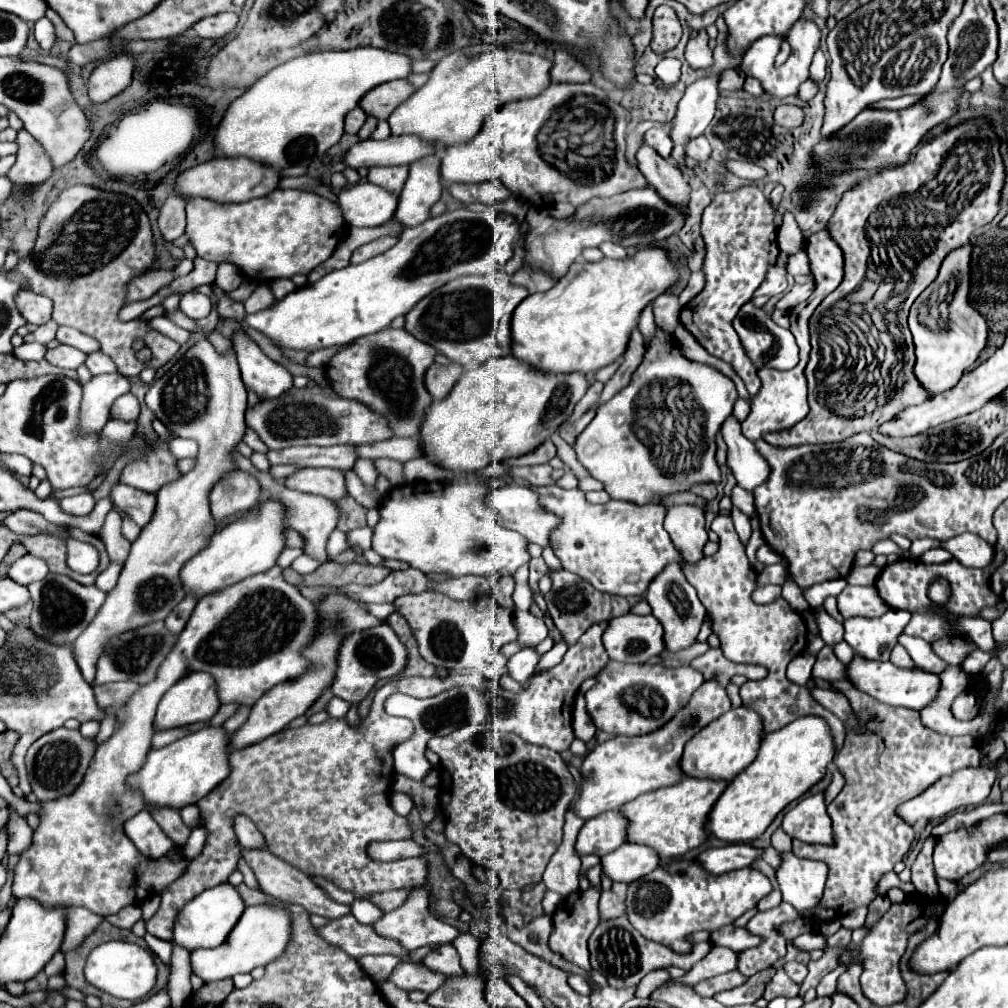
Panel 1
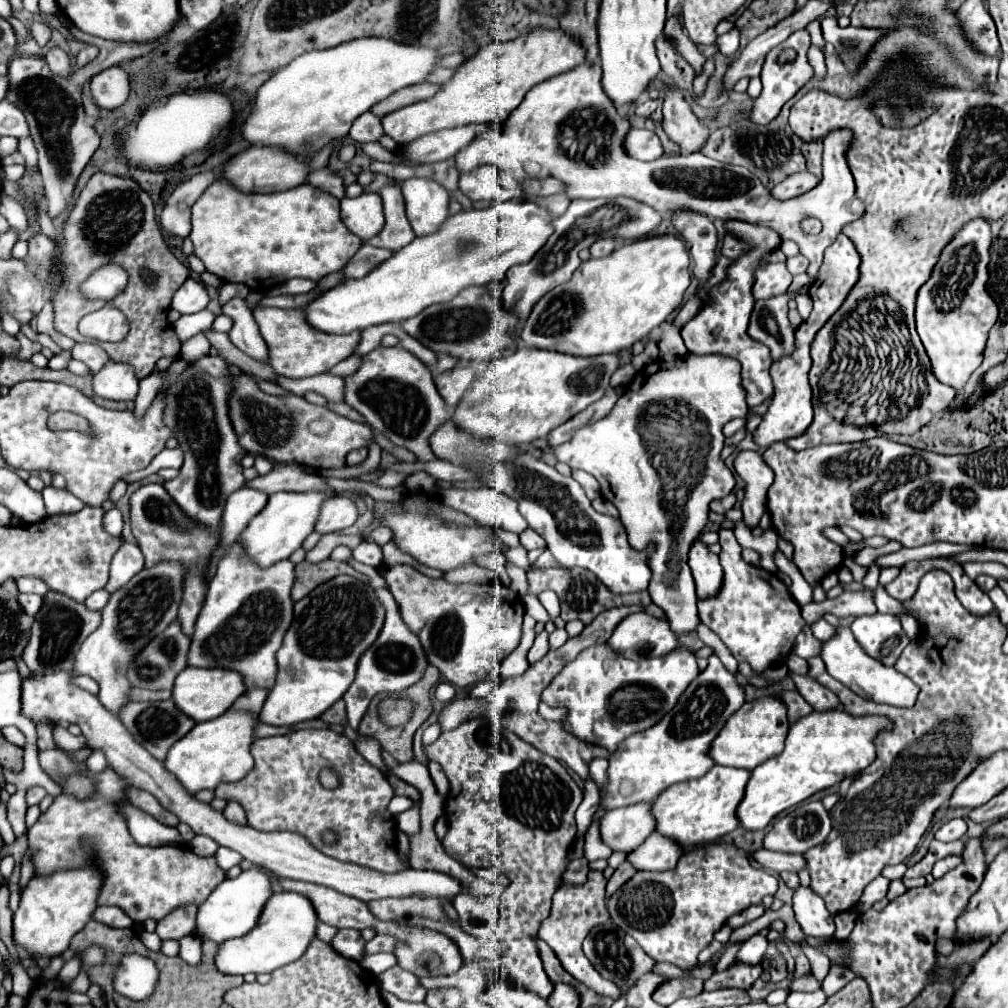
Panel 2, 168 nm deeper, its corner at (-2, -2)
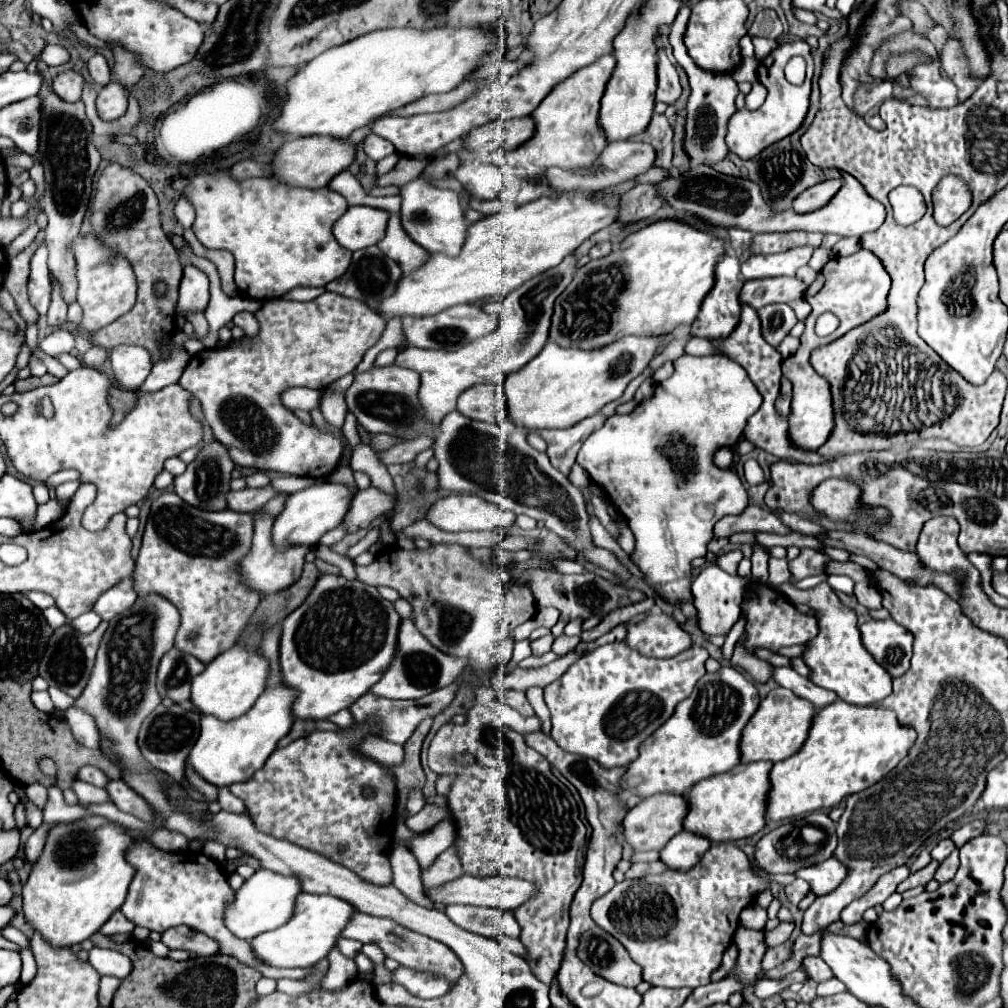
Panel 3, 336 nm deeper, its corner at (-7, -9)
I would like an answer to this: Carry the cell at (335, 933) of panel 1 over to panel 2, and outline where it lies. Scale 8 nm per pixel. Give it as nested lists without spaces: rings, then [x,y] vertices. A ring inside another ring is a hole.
[[[344,928],[344,930],[338,930],[334,940],[332,940],[332,946],[334,950],[338,950],[342,956],[350,958],[350,960],[356,960],[360,962],[364,958],[364,946],[366,946],[366,940],[362,938],[362,934],[354,928]]]

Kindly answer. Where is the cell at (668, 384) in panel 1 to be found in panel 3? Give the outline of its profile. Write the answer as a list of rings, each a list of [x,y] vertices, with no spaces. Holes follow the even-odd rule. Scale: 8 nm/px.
[[[685,353],[673,361],[673,367],[675,373],[655,387],[649,401],[643,401],[627,415],[613,415],[601,429],[591,433],[577,455],[577,463],[587,469],[607,499],[629,521],[637,543],[631,559],[647,575],[647,583],[671,605],[677,605],[677,601],[691,601],[691,561],[705,557],[715,523],[725,515],[739,515],[747,507],[747,491],[739,477],[735,471],[717,469],[713,455],[723,445],[739,439],[747,419],[761,407],[763,397],[747,371],[727,355],[693,357]],[[683,453],[689,453],[687,461],[683,461]]]

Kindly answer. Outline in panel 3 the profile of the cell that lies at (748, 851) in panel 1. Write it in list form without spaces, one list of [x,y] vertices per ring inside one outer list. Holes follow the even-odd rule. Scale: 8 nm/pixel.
[[[835,857],[819,863],[819,865],[811,865],[805,867],[801,871],[797,871],[797,877],[805,879],[817,897],[831,893],[833,889],[839,887],[839,883],[847,877],[847,865],[835,861]]]

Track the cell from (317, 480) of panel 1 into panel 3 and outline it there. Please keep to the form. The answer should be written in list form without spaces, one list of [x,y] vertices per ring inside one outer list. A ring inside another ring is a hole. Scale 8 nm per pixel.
[[[261,487],[261,489],[241,489],[241,491],[231,491],[227,493],[227,505],[231,511],[241,511],[241,513],[251,513],[255,509],[261,509],[271,497],[277,493],[273,487]]]

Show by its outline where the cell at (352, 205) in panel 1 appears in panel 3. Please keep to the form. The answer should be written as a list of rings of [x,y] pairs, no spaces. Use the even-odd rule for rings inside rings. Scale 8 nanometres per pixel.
[[[349,207],[333,225],[333,235],[349,251],[367,249],[385,237],[389,213],[375,207]]]

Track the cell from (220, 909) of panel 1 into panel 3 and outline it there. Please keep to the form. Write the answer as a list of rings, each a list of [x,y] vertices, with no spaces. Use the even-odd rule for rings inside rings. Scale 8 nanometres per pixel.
[[[257,869],[237,891],[235,901],[227,905],[225,913],[225,925],[231,929],[231,933],[239,939],[253,939],[259,933],[271,931],[281,927],[289,921],[289,917],[295,911],[295,899],[301,893],[301,881],[297,877],[279,875],[267,869]]]

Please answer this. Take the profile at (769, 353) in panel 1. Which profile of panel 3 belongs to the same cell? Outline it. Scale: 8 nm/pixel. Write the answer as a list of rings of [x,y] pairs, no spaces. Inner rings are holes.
[[[781,303],[767,305],[767,307],[759,309],[757,315],[761,319],[763,337],[773,347],[777,347],[797,323],[797,317],[795,317],[793,309],[789,305],[781,305]]]

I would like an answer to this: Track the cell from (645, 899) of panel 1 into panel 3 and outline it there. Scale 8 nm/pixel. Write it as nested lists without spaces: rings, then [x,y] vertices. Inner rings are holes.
[[[717,843],[717,845],[711,845],[711,849],[703,855],[703,859],[701,859],[695,867],[691,867],[687,873],[683,873],[683,871],[671,871],[671,869],[669,869],[669,871],[665,871],[665,873],[661,873],[661,875],[645,875],[645,877],[641,877],[641,879],[625,879],[625,881],[617,883],[607,895],[603,895],[601,899],[597,899],[597,901],[593,903],[593,907],[591,907],[591,917],[593,917],[593,921],[595,921],[601,929],[605,929],[607,933],[611,933],[611,935],[627,949],[629,957],[641,967],[643,981],[647,981],[647,983],[653,985],[653,987],[669,987],[669,989],[675,989],[675,987],[689,987],[689,989],[695,989],[695,987],[699,987],[699,985],[711,983],[711,973],[721,965],[721,957],[723,957],[725,949],[731,945],[731,937],[733,937],[733,933],[735,933],[735,929],[737,929],[737,925],[739,925],[739,913],[751,903],[751,899],[753,899],[753,895],[755,895],[757,891],[765,889],[765,885],[767,885],[767,881],[759,879],[759,877],[751,871],[745,853],[743,853],[739,847],[735,847],[733,843]]]

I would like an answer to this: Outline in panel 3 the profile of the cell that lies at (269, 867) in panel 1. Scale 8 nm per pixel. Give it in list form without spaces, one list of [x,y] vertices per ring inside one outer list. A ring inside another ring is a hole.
[[[357,911],[341,935],[347,937],[347,939],[361,941],[361,943],[375,943],[375,945],[379,945],[383,949],[385,957],[391,957],[399,965],[415,969],[415,971],[441,973],[451,981],[457,981],[465,971],[459,957],[447,945],[443,945],[443,943],[439,943],[435,939],[429,939],[425,935],[419,935],[419,933],[415,933],[411,929],[405,929],[399,923],[395,923],[393,919],[379,919],[379,917],[365,915],[365,913]]]

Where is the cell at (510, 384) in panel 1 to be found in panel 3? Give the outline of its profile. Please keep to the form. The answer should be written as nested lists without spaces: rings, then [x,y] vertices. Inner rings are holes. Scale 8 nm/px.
[[[623,337],[623,341],[615,341],[615,345],[609,345],[607,349],[581,351],[563,349],[561,345],[549,341],[533,361],[529,361],[519,373],[511,373],[503,385],[513,425],[517,425],[519,429],[565,429],[585,417],[595,415],[605,403],[615,401],[623,395],[627,385],[645,371],[647,363],[653,359],[661,343],[661,337]]]

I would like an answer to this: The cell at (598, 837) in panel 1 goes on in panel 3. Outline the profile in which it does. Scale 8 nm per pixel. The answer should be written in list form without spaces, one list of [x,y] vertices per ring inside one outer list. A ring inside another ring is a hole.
[[[659,793],[655,797],[647,797],[627,813],[623,821],[623,835],[633,845],[635,851],[649,851],[649,849],[661,851],[671,837],[681,833],[683,819],[687,817],[687,813],[689,813],[689,801],[685,799],[685,795]]]

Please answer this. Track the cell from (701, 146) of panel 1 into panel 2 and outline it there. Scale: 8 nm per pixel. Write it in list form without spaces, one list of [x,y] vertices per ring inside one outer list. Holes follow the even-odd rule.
[[[676,90],[666,92],[664,96],[662,130],[674,144],[678,144],[682,154],[700,152],[710,136],[710,130],[700,124],[690,110],[690,104]]]

